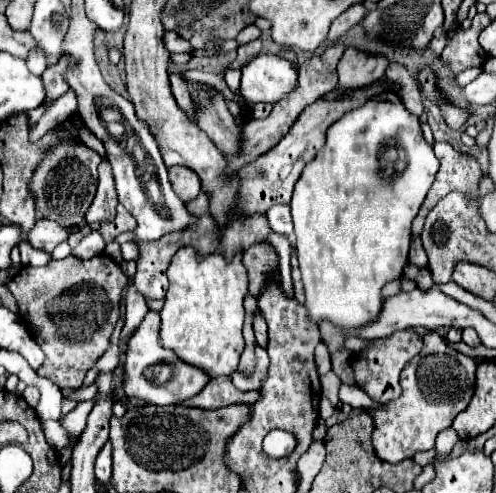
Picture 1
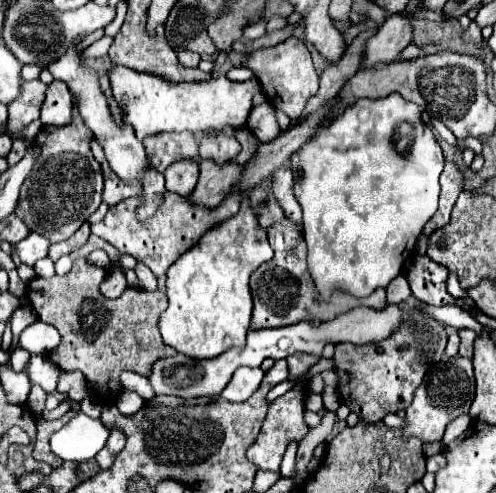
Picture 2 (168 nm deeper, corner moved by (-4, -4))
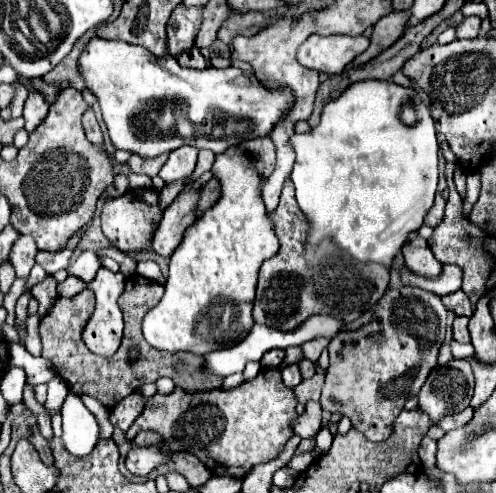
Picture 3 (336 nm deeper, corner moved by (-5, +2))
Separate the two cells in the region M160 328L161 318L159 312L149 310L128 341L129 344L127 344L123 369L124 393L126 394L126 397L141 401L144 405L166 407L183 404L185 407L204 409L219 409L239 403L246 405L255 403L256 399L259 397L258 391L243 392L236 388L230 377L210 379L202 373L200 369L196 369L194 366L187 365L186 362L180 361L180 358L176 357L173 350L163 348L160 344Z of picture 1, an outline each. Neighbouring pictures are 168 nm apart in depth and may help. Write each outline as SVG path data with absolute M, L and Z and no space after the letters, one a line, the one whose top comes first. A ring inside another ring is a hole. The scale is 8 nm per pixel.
M149 310L131 335L124 359L124 393L129 399L136 399L144 405L182 405L185 400L199 394L210 378L200 369L180 361L173 350L163 348L160 344L160 328L159 312Z
M230 377L209 379L199 394L185 400L185 407L219 409L233 404L251 405L258 399L258 391L243 392L236 388Z

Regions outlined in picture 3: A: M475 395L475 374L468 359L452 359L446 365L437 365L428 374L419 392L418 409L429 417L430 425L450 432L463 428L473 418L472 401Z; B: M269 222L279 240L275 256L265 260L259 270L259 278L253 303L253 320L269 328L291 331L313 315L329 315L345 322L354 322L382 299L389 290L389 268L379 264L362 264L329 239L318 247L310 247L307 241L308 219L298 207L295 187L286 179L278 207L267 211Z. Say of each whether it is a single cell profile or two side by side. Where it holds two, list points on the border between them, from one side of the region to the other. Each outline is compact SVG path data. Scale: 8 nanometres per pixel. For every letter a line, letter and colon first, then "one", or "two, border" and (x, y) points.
A: two, border (470, 405), (460, 411), (444, 415), (437, 424)
B: one

